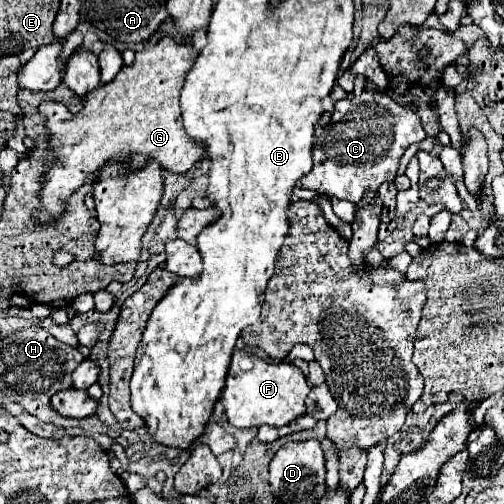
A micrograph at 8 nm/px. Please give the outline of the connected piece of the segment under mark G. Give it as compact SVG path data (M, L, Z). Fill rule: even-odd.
M164 36L158 44L142 42L132 48L136 50L132 66L122 66L112 82L90 92L78 114L70 114L70 110L60 102L40 104L38 110L46 116L50 144L58 156L58 162L52 164L50 172L44 176L44 188L40 192L42 206L36 216L42 224L58 218L64 212L64 200L84 182L96 180L100 168L118 152L136 152L130 160L132 168L154 158L164 170L176 174L188 172L204 156L204 146L186 134L178 104L184 76L198 50L190 42L176 42L172 36Z

